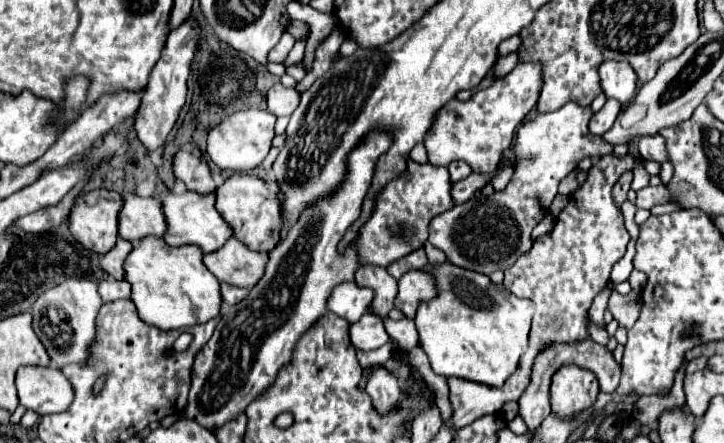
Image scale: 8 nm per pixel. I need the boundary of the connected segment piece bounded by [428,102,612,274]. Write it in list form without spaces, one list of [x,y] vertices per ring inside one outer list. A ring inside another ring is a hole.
[[[568,102],[556,112],[538,114],[532,120],[526,120],[516,134],[516,144],[512,150],[518,164],[506,190],[494,192],[486,198],[482,196],[480,200],[472,198],[432,218],[428,242],[440,248],[448,262],[454,262],[454,266],[466,270],[490,274],[494,270],[506,270],[512,266],[520,254],[532,248],[532,228],[548,212],[554,196],[558,194],[560,180],[576,170],[580,160],[612,154],[612,144],[588,130],[590,118],[590,106]]]

